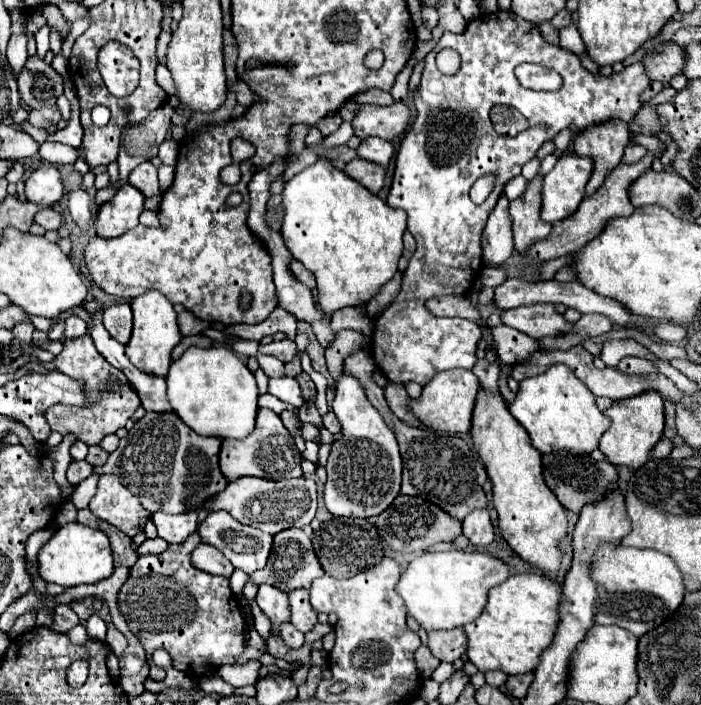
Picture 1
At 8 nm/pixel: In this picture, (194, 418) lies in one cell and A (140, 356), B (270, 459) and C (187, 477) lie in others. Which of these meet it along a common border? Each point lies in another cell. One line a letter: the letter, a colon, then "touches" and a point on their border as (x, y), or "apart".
A: touches (169, 369)
B: touches (248, 434)
C: touches (192, 428)

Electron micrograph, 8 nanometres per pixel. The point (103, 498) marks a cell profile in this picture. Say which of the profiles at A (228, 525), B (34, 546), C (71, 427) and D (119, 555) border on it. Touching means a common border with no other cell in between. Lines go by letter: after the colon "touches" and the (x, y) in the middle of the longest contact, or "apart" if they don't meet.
A: apart
B: apart
C: apart
D: touches (115, 526)

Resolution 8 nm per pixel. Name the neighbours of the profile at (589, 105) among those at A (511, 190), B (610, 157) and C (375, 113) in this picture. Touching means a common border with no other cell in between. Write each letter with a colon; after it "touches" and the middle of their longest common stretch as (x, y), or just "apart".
A: touches (508, 180)
B: touches (604, 122)
C: touches (408, 126)

